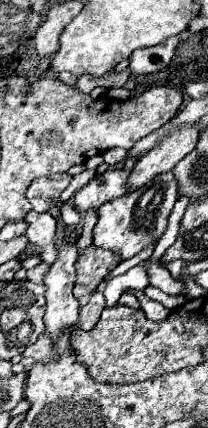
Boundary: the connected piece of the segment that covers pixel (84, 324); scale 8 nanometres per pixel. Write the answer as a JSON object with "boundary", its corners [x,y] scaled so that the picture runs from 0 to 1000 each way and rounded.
{"boundary":[[[452,680],[442,694],[423,694],[394,717],[385,717],[385,745],[375,745],[375,769],[394,773],[433,773],[452,769],[452,759],[471,755],[481,745],[481,731],[500,727],[510,717],[510,703],[500,703],[500,689],[481,680]]]}

